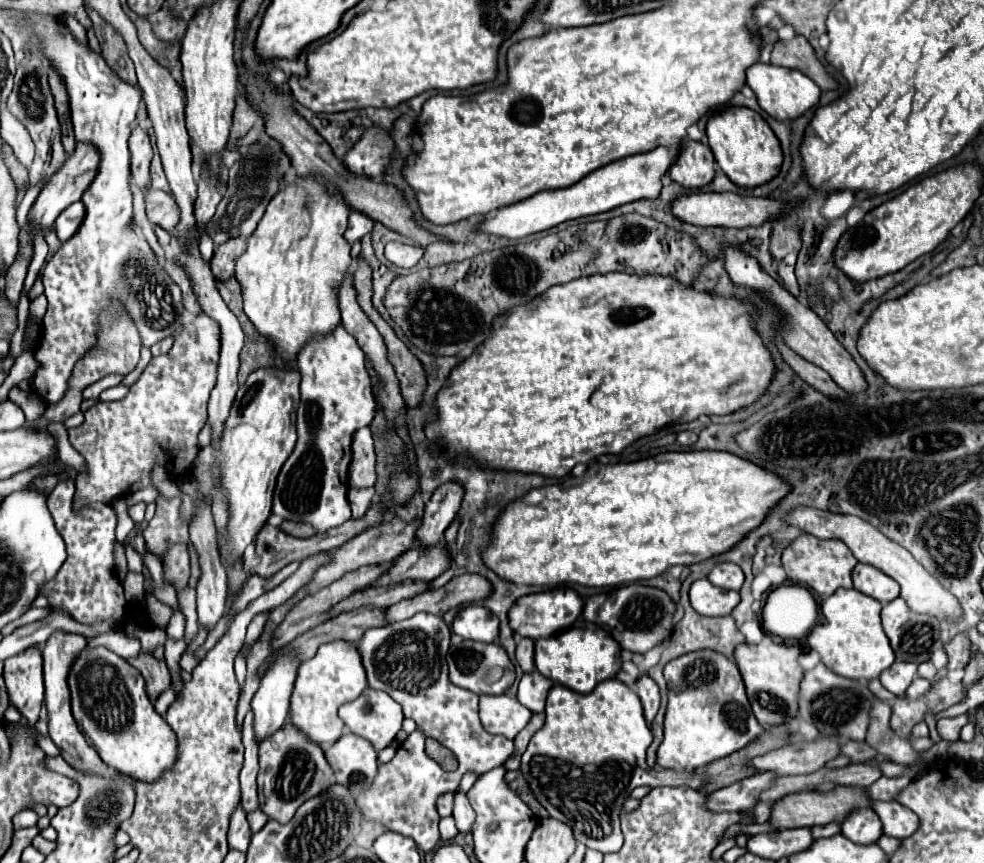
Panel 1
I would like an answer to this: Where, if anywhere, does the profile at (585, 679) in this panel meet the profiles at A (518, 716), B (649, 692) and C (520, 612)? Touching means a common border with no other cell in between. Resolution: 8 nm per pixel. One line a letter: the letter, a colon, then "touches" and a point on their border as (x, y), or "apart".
A: apart
B: apart
C: touches (556, 634)

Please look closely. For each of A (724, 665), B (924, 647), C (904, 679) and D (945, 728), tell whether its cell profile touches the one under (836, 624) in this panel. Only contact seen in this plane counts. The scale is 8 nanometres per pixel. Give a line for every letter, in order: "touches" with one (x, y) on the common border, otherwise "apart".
A: apart
B: touches (885, 633)
C: touches (886, 669)
D: apart

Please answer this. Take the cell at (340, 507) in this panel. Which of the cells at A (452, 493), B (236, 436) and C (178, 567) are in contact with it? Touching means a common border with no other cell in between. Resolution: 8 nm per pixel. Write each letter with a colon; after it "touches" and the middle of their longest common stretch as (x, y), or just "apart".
A: apart
B: touches (296, 437)
C: apart

